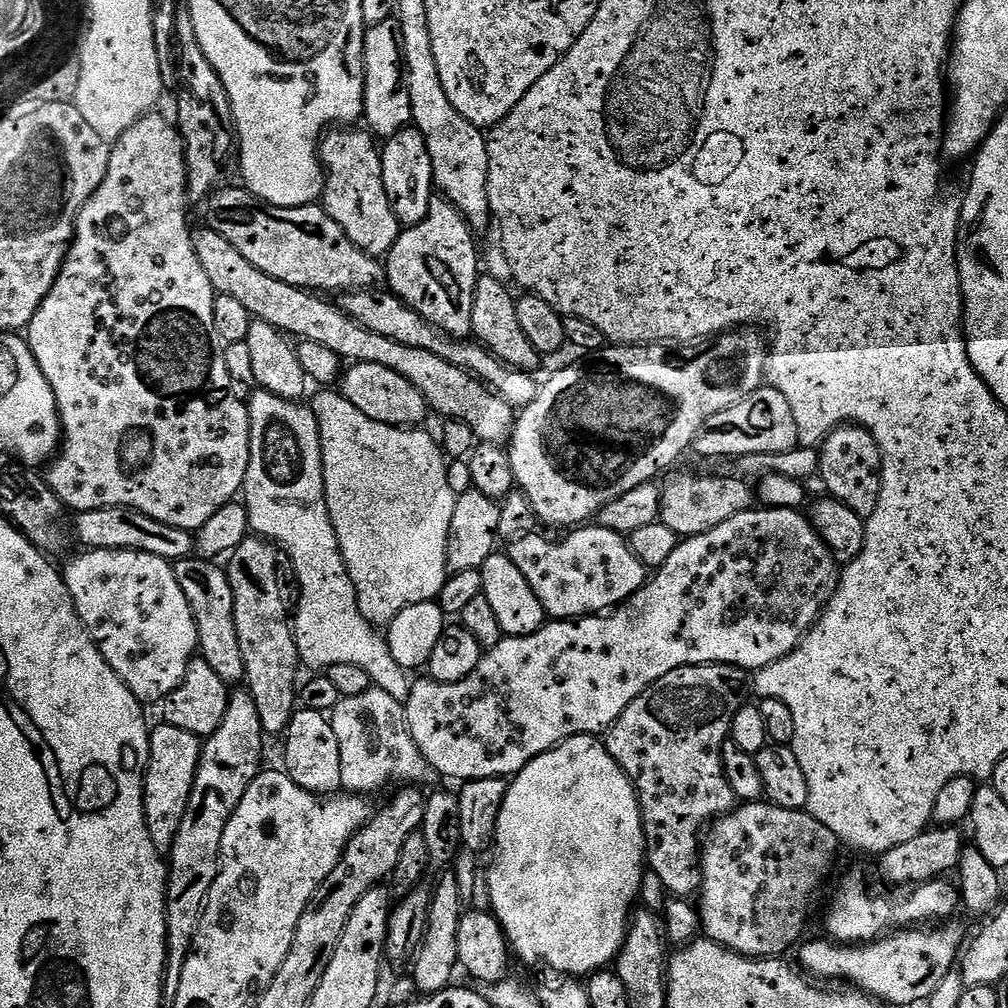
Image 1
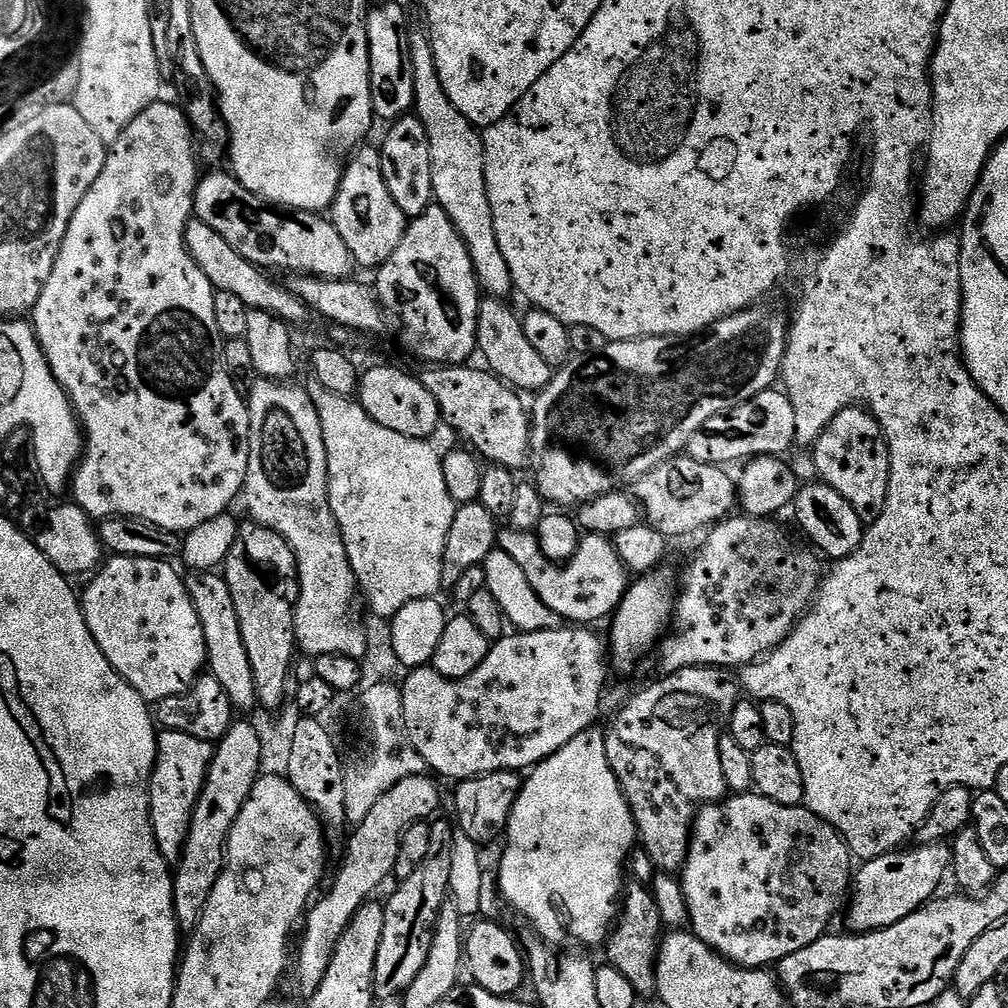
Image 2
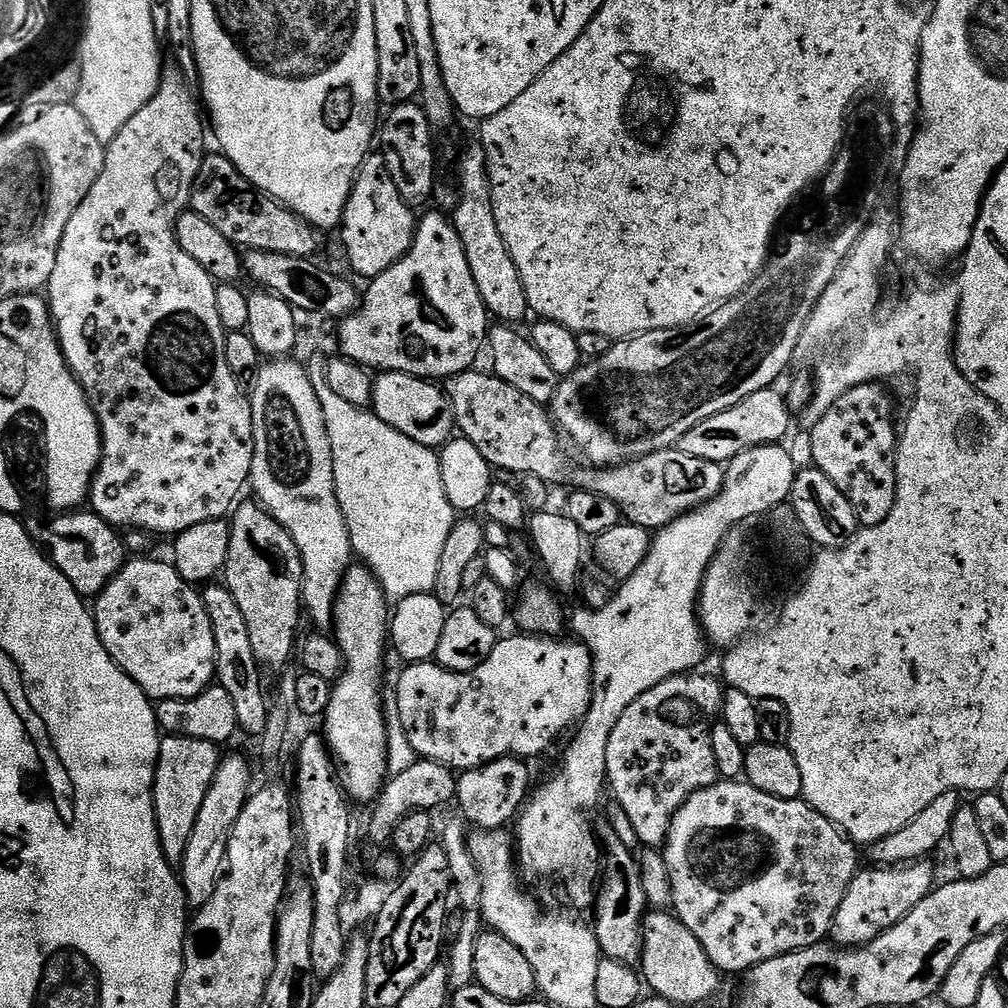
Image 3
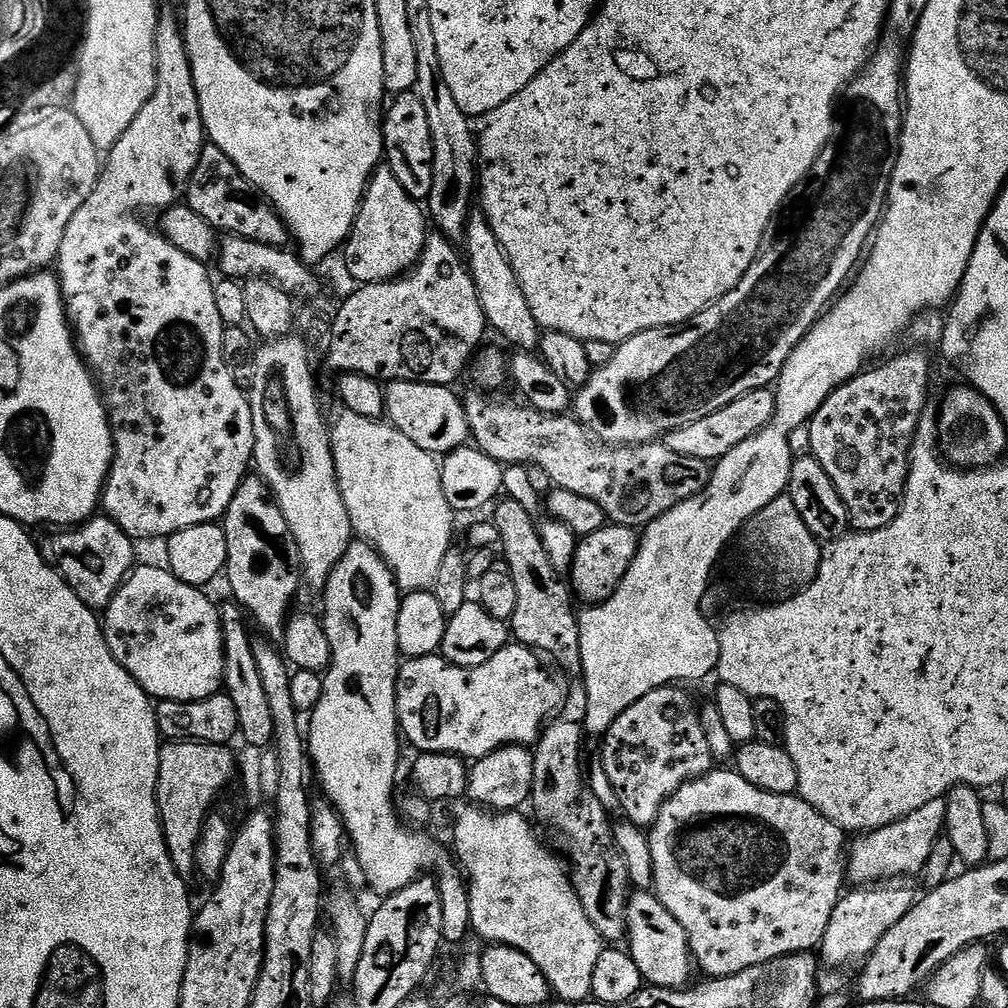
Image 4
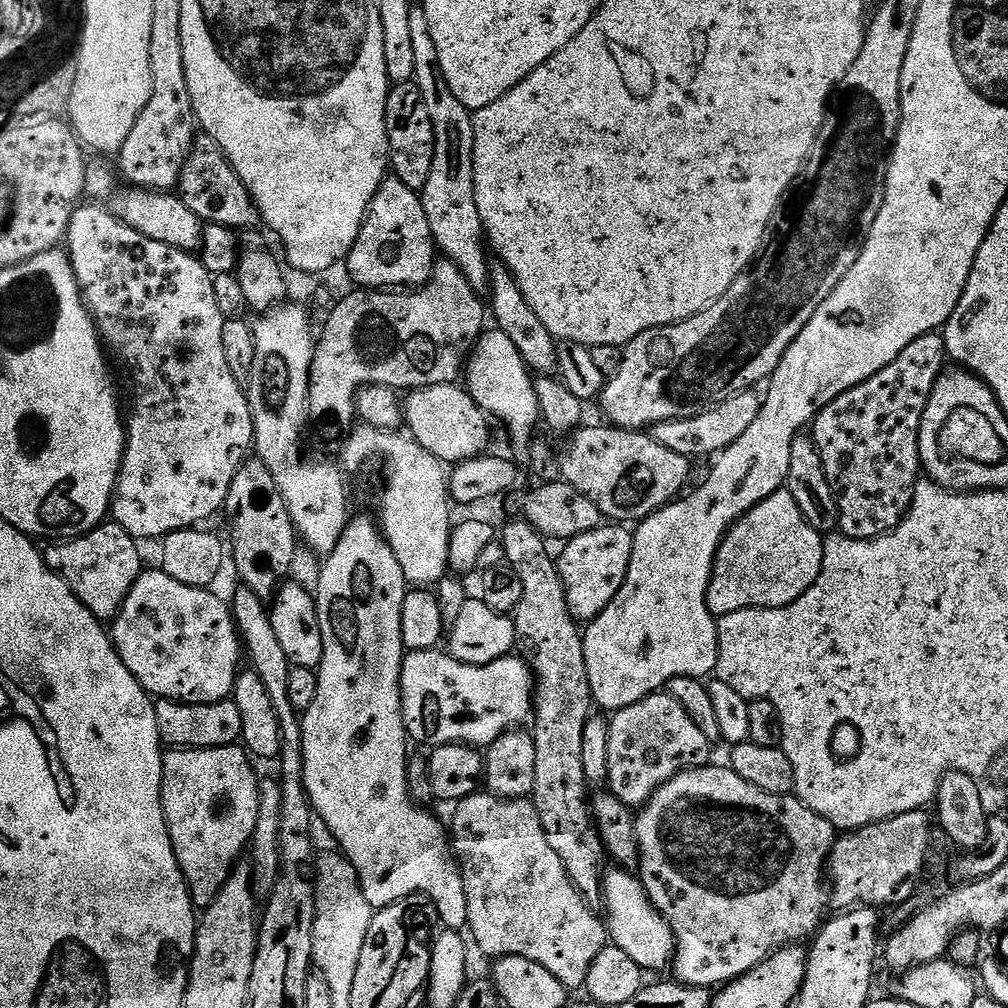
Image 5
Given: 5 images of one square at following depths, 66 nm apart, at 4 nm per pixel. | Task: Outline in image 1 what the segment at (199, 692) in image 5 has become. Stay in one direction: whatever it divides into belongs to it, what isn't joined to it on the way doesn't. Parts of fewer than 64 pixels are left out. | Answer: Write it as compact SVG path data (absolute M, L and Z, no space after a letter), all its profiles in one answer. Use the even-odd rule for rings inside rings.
M94 548L80 550L80 553L68 565L63 565L62 575L72 595L78 618L86 626L86 630L90 634L92 641L98 646L102 658L106 658L106 662L112 667L114 674L118 674L118 678L122 678L124 685L134 693L137 700L141 702L147 702L147 700L162 702L174 690L178 690L182 678L186 678L186 670L190 666L190 662L198 652L198 626L194 622L190 602L186 602L186 594L182 594L182 586L178 586L176 569L169 561L158 558L154 554L135 552L134 550L98 550Z

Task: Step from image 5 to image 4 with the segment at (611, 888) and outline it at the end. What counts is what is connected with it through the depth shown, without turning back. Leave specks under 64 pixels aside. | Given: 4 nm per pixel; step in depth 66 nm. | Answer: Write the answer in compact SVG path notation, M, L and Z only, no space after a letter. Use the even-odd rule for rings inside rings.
M636 890L628 897L626 926L626 951L634 958L634 966L638 966L645 985L654 988L689 987L693 979L691 976L694 973L694 961L686 930L682 930L678 918L674 918L674 914L670 914L670 910L662 906L655 891Z

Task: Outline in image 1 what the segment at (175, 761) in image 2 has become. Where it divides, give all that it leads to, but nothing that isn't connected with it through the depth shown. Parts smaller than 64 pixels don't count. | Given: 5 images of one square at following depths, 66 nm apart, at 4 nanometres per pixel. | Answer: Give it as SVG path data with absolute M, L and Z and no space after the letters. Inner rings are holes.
M163 722L157 724L157 728L155 725L148 737L150 758L148 768L144 771L144 809L146 826L150 830L150 838L154 838L154 846L162 854L168 854L172 851L178 826L182 826L182 818L186 814L186 806L194 790L202 740L187 730L178 730L178 726L170 726Z

